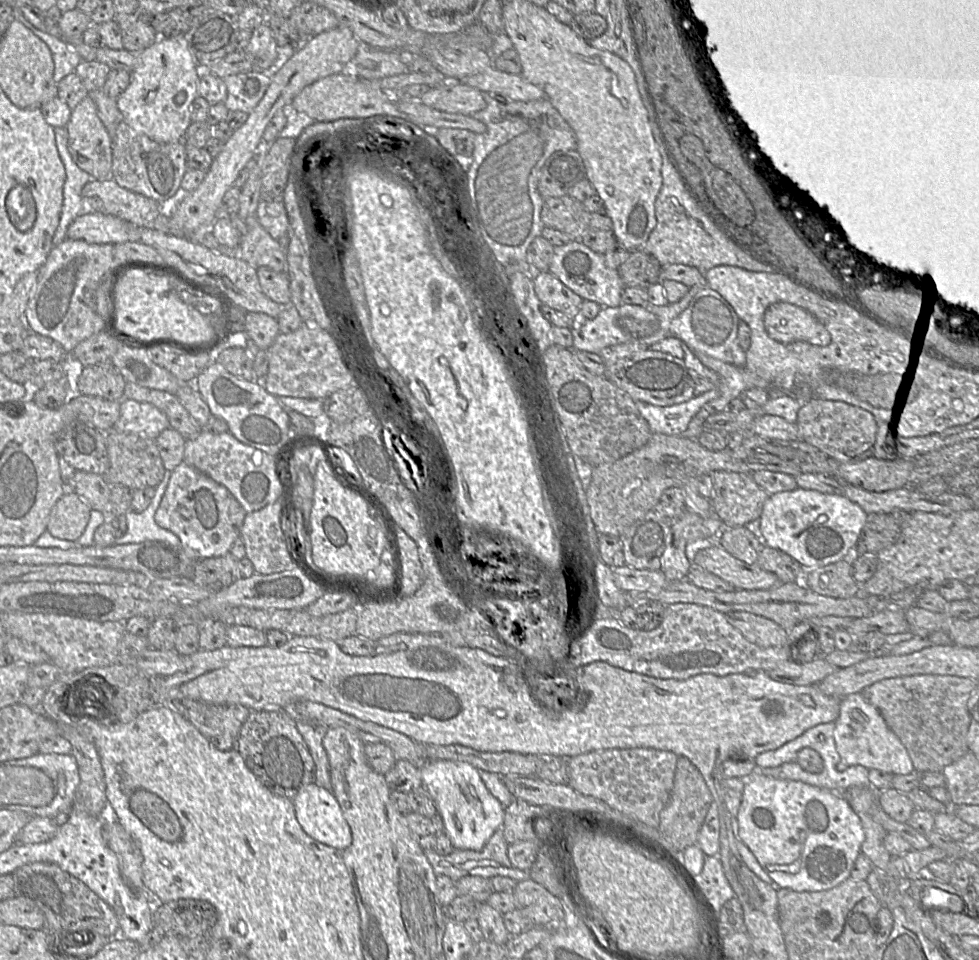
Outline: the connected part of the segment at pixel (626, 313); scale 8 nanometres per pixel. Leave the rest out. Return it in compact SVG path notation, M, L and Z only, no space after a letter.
M621 304L618 307L602 307L592 320L580 320L579 314L571 330L574 351L585 351L599 355L606 347L627 343L634 339L628 332L618 327L618 319L631 317L640 321L657 320L646 307Z

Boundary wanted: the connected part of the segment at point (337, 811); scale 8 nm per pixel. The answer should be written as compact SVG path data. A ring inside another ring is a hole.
M315 782L293 798L297 821L311 838L342 852L352 843L352 833L332 791Z

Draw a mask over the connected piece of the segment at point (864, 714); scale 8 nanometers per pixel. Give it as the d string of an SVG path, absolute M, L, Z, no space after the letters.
M852 693L840 699L840 712L834 723L835 746L840 755L837 765L839 771L844 771L852 765L878 769L892 775L906 775L915 771L905 746L888 727L878 709L869 703L861 693Z

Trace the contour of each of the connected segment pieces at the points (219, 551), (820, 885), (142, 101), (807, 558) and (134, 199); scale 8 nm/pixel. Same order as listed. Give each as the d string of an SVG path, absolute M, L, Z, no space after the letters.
M182 461L172 472L169 483L154 514L158 526L177 535L181 547L192 558L204 559L230 553L247 512L229 492L205 473Z
M756 768L746 777L737 778L744 779L745 781L743 796L737 814L738 838L751 850L761 867L780 888L789 888L794 891L822 891L831 889L850 877L855 860L861 852L861 845L865 839L865 833L860 818L841 793L835 793L829 789L813 786L801 781L778 779L764 775L759 772L759 768Z
M183 36L158 38L136 57L137 64L131 72L130 84L116 98L122 121L158 143L182 141L191 124L191 104L199 96L201 71L193 62L186 41Z
M796 488L766 499L760 520L763 544L793 557L805 570L850 558L867 513L844 495Z
M91 179L82 189L82 197L97 196L103 202L103 211L131 223L133 226L145 228L146 223L153 222L160 214L160 203L141 194L120 187L113 179Z

